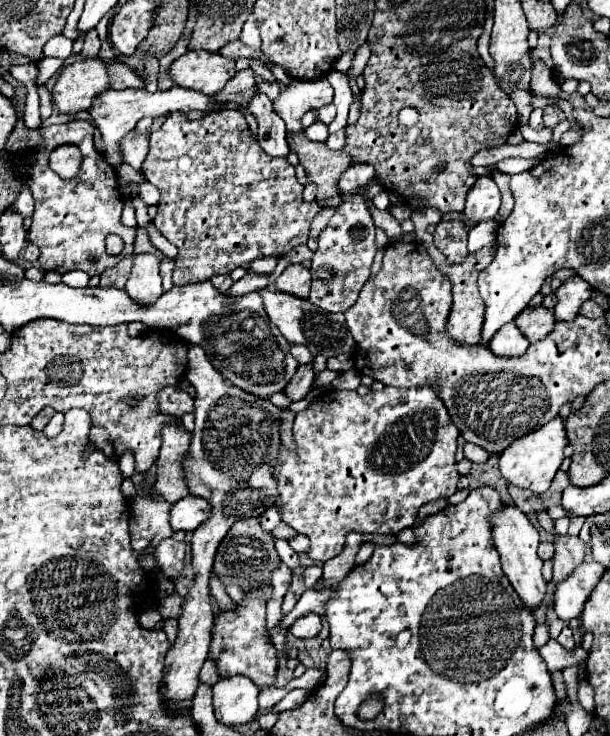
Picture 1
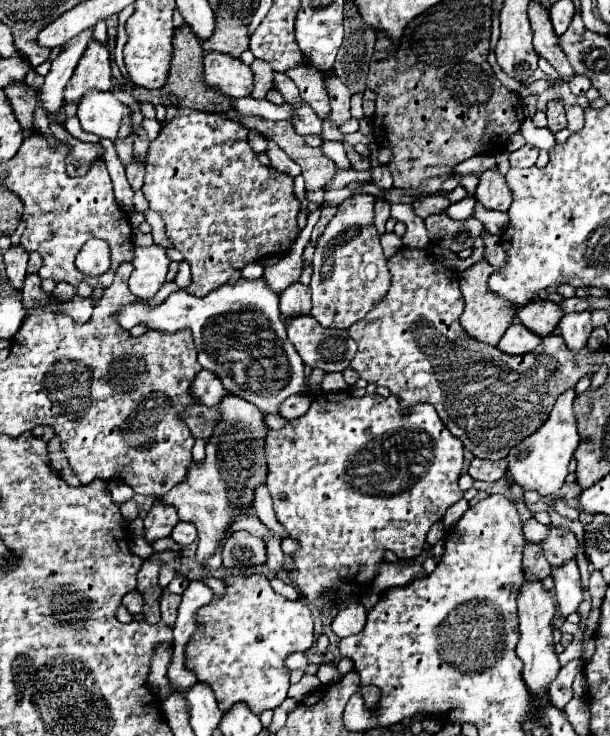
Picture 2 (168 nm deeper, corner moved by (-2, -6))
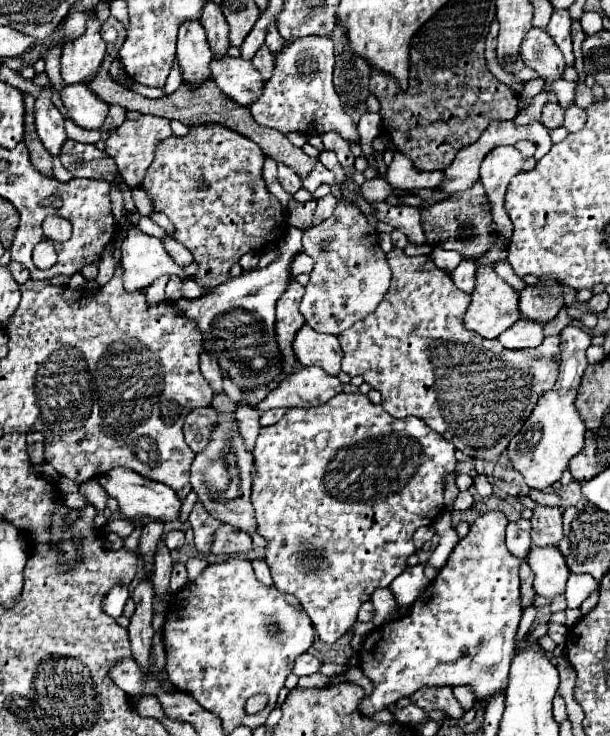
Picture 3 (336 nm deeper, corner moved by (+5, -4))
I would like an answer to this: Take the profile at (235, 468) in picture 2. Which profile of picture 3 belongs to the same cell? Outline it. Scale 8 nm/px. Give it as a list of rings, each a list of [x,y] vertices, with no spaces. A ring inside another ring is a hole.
[[[121,467],[111,469],[109,473],[101,475],[97,481],[105,487],[105,491],[109,493],[109,497],[113,497],[113,499],[119,501],[119,511],[125,517],[129,517],[129,519],[139,519],[143,515],[145,517],[153,517],[153,519],[161,519],[161,521],[177,521],[179,519],[179,511],[181,511],[183,501],[167,485],[161,485],[161,483],[151,481],[151,479],[139,477],[131,469],[121,469]]]

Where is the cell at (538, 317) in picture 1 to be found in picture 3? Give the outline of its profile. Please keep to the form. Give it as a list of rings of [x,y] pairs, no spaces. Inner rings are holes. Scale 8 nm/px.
[[[541,279],[537,285],[525,287],[519,299],[521,317],[539,323],[551,321],[561,307],[563,307],[563,287],[559,281],[549,279]]]

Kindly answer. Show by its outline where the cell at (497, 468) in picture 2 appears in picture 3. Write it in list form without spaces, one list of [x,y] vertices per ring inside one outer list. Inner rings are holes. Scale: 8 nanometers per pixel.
[[[477,473],[477,475],[473,477],[473,485],[475,485],[475,489],[477,489],[477,493],[479,493],[481,497],[489,497],[489,495],[493,495],[493,487],[491,487],[487,475]]]

